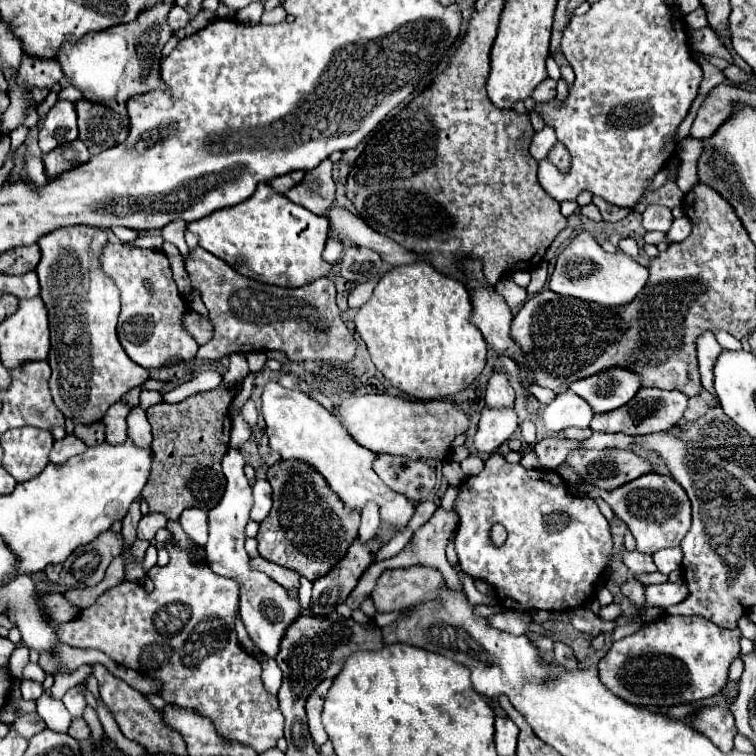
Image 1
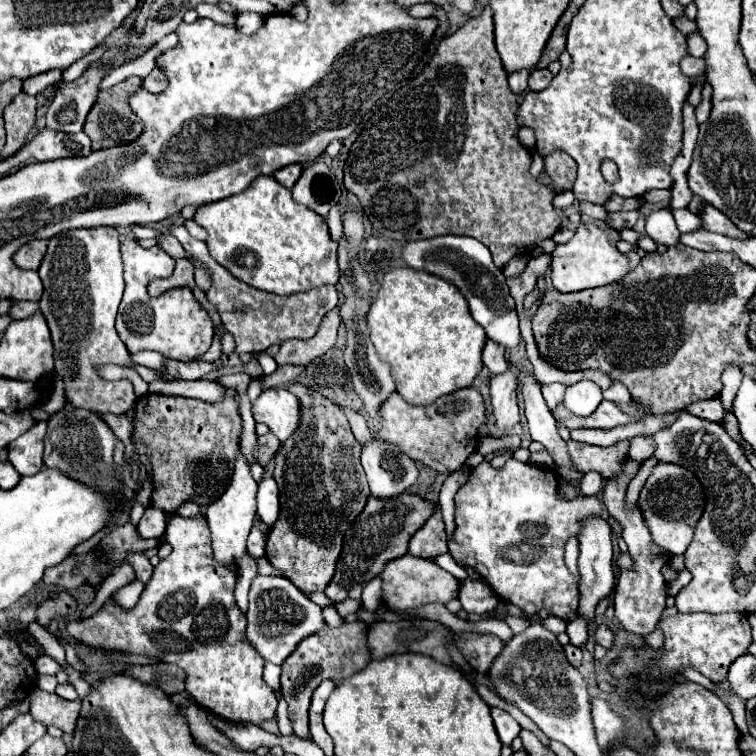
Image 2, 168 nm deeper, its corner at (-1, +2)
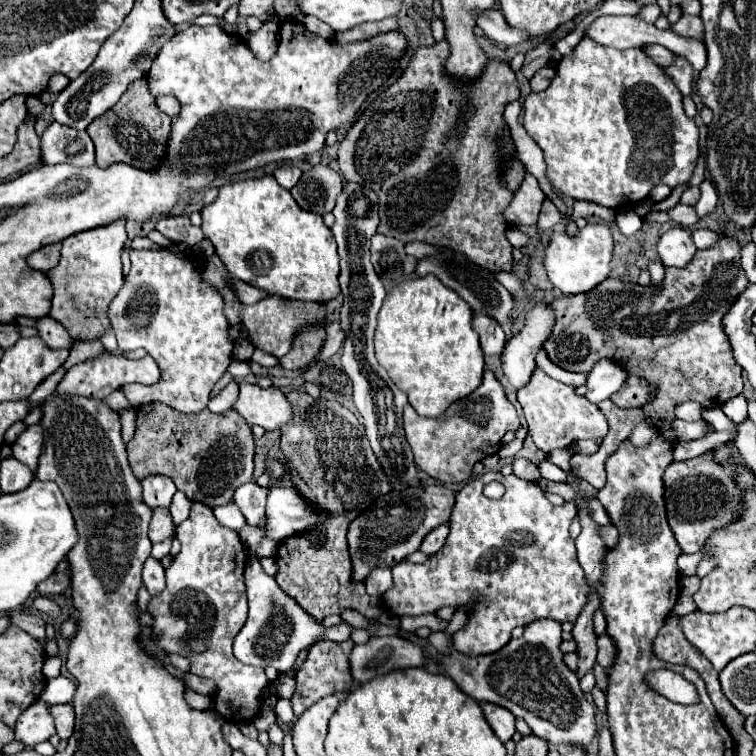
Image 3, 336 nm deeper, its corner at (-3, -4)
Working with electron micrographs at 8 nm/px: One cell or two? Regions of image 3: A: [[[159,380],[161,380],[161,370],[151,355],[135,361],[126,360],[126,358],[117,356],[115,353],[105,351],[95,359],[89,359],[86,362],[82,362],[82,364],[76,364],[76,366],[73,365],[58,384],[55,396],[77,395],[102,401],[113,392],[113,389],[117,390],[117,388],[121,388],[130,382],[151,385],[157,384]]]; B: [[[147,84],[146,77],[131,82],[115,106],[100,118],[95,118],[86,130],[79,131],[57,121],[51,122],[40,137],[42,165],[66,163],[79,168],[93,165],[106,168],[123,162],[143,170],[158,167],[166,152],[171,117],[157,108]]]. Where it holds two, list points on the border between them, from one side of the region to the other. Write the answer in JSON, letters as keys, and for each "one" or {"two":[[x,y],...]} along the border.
{"A":"one","B":{"two":[[86,130],[94,147],[96,164]]}}

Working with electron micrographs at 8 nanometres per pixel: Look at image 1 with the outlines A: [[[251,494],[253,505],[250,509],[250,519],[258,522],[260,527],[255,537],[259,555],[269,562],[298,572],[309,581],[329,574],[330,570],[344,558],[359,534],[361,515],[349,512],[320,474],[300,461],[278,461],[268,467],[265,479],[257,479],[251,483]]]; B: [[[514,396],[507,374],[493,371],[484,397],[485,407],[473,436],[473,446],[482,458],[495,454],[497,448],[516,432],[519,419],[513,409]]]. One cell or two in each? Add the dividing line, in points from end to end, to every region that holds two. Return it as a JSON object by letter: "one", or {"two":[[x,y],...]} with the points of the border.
{"A":{"two":[[264,479],[271,488],[272,504],[268,513],[259,523]]},"B":{"two":[[485,407],[499,408],[512,409]]}}

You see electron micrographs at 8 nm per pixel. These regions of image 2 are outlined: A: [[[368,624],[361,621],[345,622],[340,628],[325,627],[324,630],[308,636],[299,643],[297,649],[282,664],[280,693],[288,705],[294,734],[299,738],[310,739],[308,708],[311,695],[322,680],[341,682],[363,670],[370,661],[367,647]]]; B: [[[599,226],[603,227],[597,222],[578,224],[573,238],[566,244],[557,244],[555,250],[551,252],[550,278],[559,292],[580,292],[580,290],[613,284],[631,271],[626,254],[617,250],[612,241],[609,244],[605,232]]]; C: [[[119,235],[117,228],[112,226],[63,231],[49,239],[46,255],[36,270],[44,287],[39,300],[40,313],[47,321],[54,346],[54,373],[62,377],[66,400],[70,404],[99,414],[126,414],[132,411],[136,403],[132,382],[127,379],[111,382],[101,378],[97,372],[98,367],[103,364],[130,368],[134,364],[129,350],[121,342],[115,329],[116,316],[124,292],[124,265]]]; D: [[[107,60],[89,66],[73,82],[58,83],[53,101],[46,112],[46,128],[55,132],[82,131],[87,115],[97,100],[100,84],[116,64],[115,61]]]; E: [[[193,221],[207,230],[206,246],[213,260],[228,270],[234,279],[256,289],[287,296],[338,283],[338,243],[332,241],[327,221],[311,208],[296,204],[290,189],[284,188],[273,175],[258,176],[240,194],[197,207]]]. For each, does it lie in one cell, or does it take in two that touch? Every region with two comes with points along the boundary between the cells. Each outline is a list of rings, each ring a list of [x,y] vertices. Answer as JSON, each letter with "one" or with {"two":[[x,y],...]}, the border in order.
{"A":"one","B":"one","C":"one","D":"one","E":"one"}

